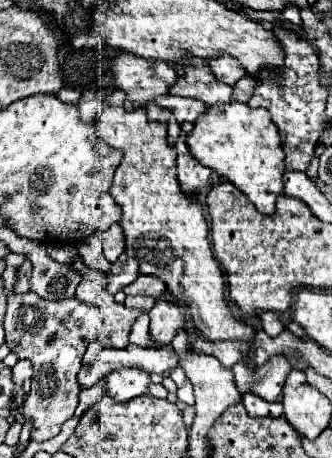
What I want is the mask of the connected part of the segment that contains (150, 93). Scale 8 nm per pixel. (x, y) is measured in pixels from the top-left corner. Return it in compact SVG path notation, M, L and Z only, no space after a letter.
M122 54L112 62L112 74L114 80L118 84L120 90L126 92L128 96L128 110L134 108L144 108L148 102L156 100L158 96L166 96L170 90L170 84L174 84L176 80L176 72L170 64L162 64L160 60L142 60L140 56L130 56L130 54Z

